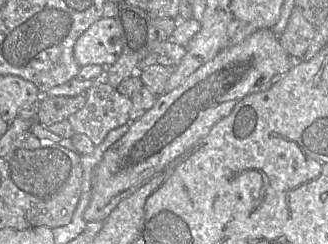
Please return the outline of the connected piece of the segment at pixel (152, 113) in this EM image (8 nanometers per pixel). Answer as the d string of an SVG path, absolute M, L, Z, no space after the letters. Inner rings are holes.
M261 29L244 41L220 51L211 61L199 67L180 86L162 94L152 108L137 120L129 123L129 130L104 153L94 168L91 198L83 217L86 222L105 218L105 206L121 192L161 173L168 164L183 155L190 147L206 136L222 118L228 116L233 107L245 96L267 90L280 76L286 74L295 60L283 49L279 37L272 29Z

